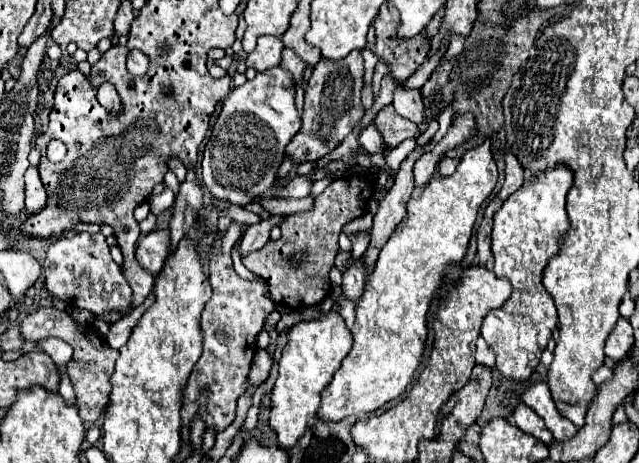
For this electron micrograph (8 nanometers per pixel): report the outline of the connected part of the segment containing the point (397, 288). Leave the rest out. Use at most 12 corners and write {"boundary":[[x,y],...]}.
{"boundary":[[489,139],[407,201],[317,419],[373,413],[419,367],[443,271],[497,183]]}

